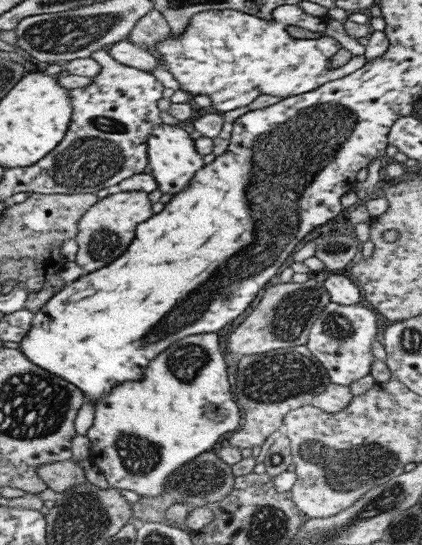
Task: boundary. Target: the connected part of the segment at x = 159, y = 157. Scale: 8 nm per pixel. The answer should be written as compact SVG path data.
M161 124L153 128L147 140L147 161L151 177L157 184L157 188L165 194L177 194L181 192L191 178L204 166L202 157L195 151L194 140L189 134L175 126Z

